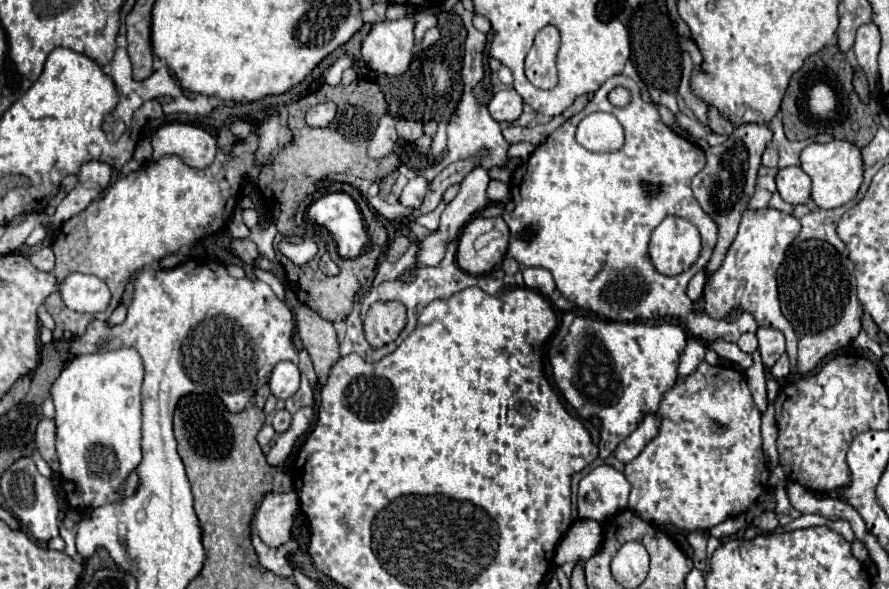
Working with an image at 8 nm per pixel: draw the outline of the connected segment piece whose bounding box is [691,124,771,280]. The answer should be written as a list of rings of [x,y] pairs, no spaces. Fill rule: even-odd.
[[[757,124],[739,126],[723,144],[713,146],[705,152],[707,164],[693,178],[691,188],[693,188],[695,200],[713,218],[713,222],[717,224],[717,230],[719,230],[717,246],[713,250],[709,264],[707,264],[707,280],[711,278],[711,274],[715,274],[721,268],[725,252],[729,250],[729,246],[735,240],[741,214],[747,210],[749,200],[755,194],[755,186],[757,186],[755,180],[757,180],[757,170],[761,166],[761,154],[763,154],[769,140],[771,140],[771,130],[767,126],[757,126]]]

